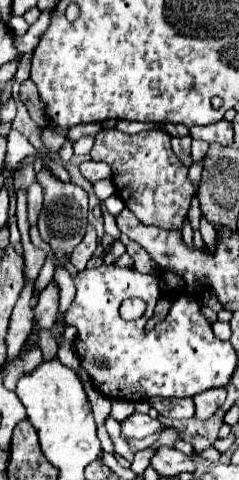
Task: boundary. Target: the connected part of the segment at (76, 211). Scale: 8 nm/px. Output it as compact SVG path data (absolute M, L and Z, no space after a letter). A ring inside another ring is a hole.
M41 169L41 173L37 173L37 181L41 181L41 185L45 189L43 209L41 209L39 219L37 219L39 233L41 233L41 239L51 247L51 251L57 257L59 265L65 267L65 257L71 255L75 245L85 235L85 227L87 227L87 193L81 187L73 185L73 183L61 183L47 169Z

